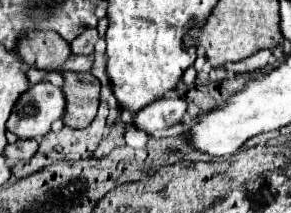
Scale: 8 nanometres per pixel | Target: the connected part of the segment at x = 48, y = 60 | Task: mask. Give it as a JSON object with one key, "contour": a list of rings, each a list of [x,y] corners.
{"contour":[[[37,31],[37,35],[21,39],[17,51],[29,67],[37,67],[41,71],[57,71],[73,55],[69,43],[53,31]]]}

